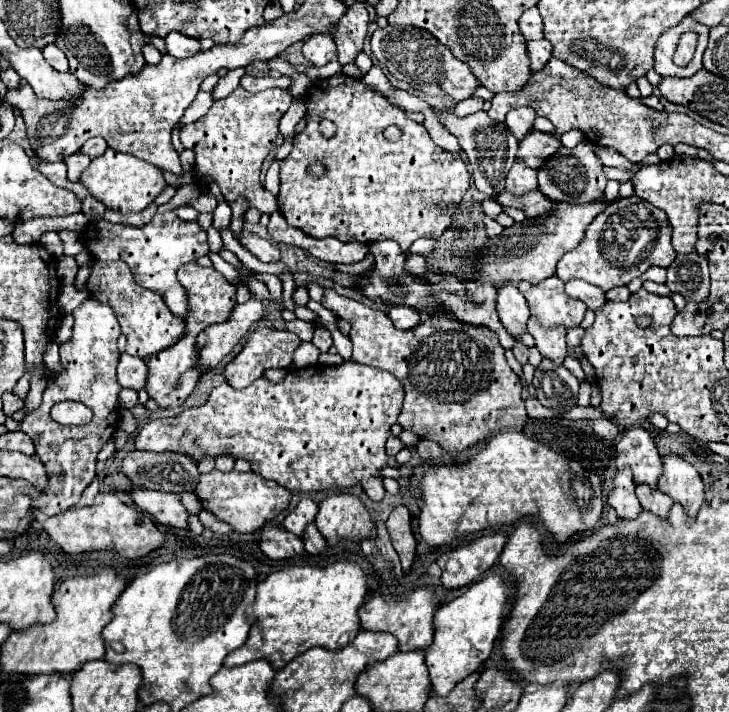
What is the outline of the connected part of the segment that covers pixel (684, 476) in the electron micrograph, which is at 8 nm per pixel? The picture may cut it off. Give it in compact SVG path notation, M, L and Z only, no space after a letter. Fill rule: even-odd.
M674 452L662 456L662 474L658 488L666 492L674 502L680 502L688 516L696 516L704 504L704 484L698 470Z

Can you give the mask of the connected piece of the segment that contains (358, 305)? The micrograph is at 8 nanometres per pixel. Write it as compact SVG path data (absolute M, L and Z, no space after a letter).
M326 290L324 308L332 310L338 318L350 322L350 340L352 340L352 362L368 364L374 368L382 368L394 374L404 386L406 400L400 412L400 426L418 434L420 438L438 442L444 450L464 450L478 440L484 440L492 432L508 430L526 422L526 410L522 400L522 384L518 376L512 372L504 358L504 348L496 340L496 332L490 328L476 328L474 324L464 324L460 320L448 316L430 316L422 320L416 328L398 330L386 316L386 312L370 308L362 302L344 298L334 290Z

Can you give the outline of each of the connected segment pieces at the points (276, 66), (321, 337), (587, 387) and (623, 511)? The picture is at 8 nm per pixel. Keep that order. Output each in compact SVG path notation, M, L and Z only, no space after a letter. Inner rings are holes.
M276 56L276 58L272 58L272 60L268 62L268 66L270 66L270 70L278 70L278 72L284 74L284 76L292 76L292 74L294 74L292 64L290 64L284 56Z
M316 326L312 344L314 344L320 352L328 352L328 348L332 346L332 336L330 336L330 332L328 332L324 326Z
M585 380L580 383L579 393L577 397L577 404L579 406L590 405L590 399L592 394L592 384Z
M622 468L618 470L618 474L614 476L614 488L608 494L608 504L618 512L620 518L636 518L640 508L640 502L636 500L634 494L634 482L632 482L632 472L630 468Z

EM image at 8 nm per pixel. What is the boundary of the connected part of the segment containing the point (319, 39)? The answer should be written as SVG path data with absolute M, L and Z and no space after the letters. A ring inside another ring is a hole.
M312 34L308 40L304 40L302 54L314 66L324 66L324 64L336 60L336 44L330 34Z

